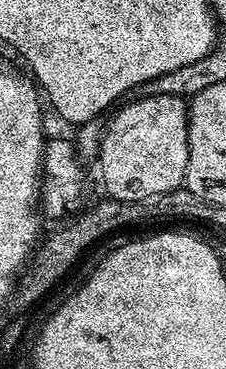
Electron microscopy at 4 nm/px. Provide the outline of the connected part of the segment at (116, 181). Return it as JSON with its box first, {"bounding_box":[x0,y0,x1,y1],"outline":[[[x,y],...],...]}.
{"bounding_box":[97,94,188,202],"outline":[[[172,94],[142,97],[136,102],[124,101],[110,115],[111,123],[106,123],[103,143],[99,145],[97,163],[103,186],[107,189],[106,197],[117,202],[147,202],[151,198],[159,198],[180,189],[187,177],[188,103]]]}

